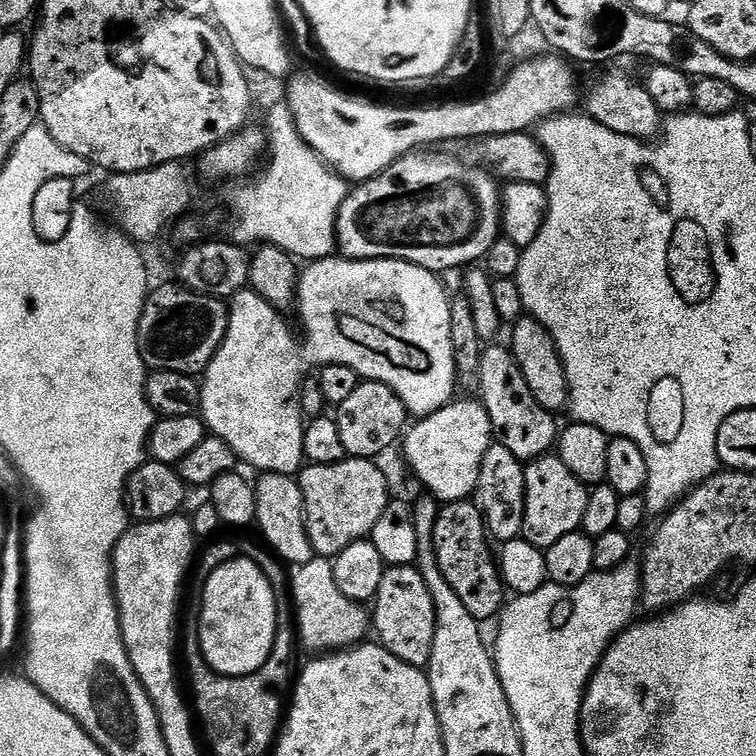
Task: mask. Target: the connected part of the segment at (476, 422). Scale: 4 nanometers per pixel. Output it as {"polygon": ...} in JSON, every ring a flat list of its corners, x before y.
{"polygon":[[476,398,460,399,453,399,452,403,438,409,434,414,417,419,407,429,402,440,405,462,412,467,413,474,429,488,425,489,440,502,464,502,475,493,482,458,486,458,486,450,494,442,490,414,486,414,483,403]]}

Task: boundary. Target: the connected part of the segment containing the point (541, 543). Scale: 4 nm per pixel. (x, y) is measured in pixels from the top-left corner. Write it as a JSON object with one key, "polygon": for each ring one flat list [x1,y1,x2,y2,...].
{"polygon":[[545,454,537,456,524,464,526,478,526,510,524,511,523,539,529,540,532,545,541,550,547,550,558,542,558,538,566,538,566,534,577,531,583,522,583,514,587,508,589,489,570,470,566,470,566,462,560,460,559,455]]}

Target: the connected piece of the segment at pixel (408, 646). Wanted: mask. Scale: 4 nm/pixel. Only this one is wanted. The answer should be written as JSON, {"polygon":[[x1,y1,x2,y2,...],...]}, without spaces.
{"polygon":[[410,564,385,567,374,607,376,612,374,608,370,620,374,625,374,632,380,635,379,643,408,664,427,665,430,650,434,646,436,607,419,568]]}

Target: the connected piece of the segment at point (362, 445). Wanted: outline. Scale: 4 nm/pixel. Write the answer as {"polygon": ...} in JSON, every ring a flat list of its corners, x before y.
{"polygon":[[373,380,360,382,354,394,335,409,334,419,338,426,338,435,342,437,342,446,346,446,346,457,354,460,376,460,405,435,410,424,410,414,390,386]]}

